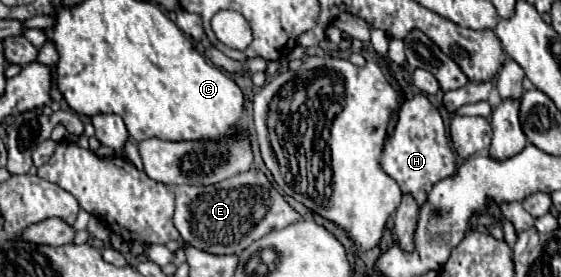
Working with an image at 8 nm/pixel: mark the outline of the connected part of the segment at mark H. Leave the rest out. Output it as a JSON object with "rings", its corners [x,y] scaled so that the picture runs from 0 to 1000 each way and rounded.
{"rings":[[[749,336],[713,386],[702,480],[681,545],[681,610],[713,668],[717,697],[734,697],[745,740],[759,726],[766,682],[784,646],[813,625],[813,560],[802,538],[791,437],[759,343]]]}

